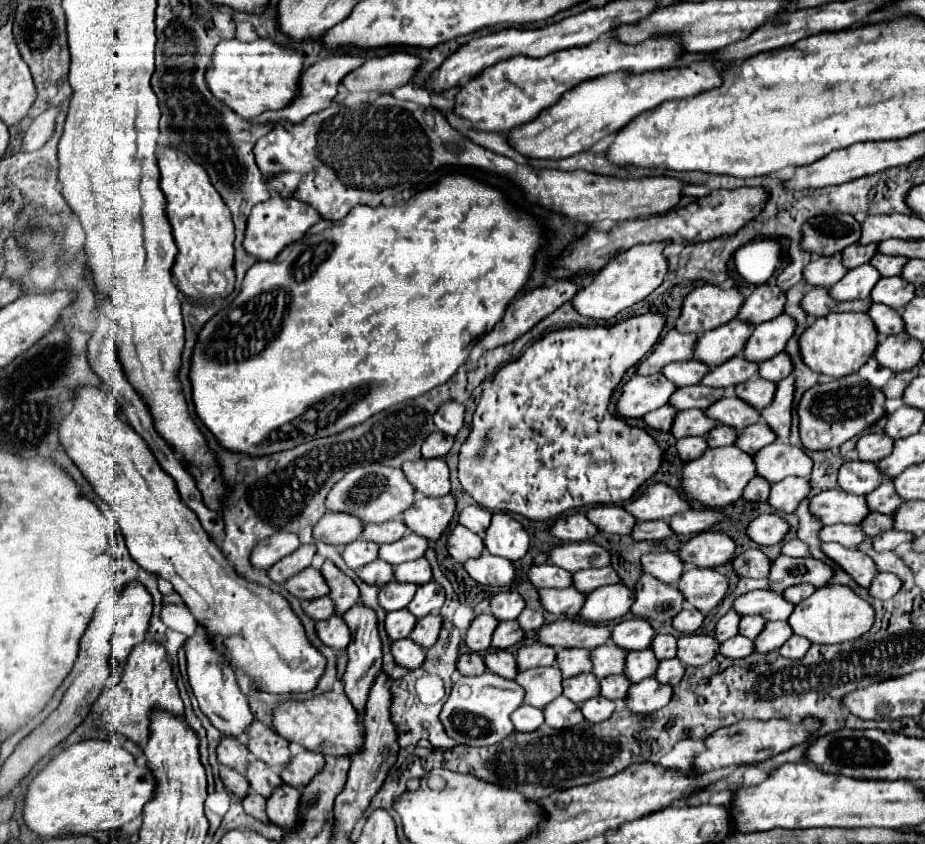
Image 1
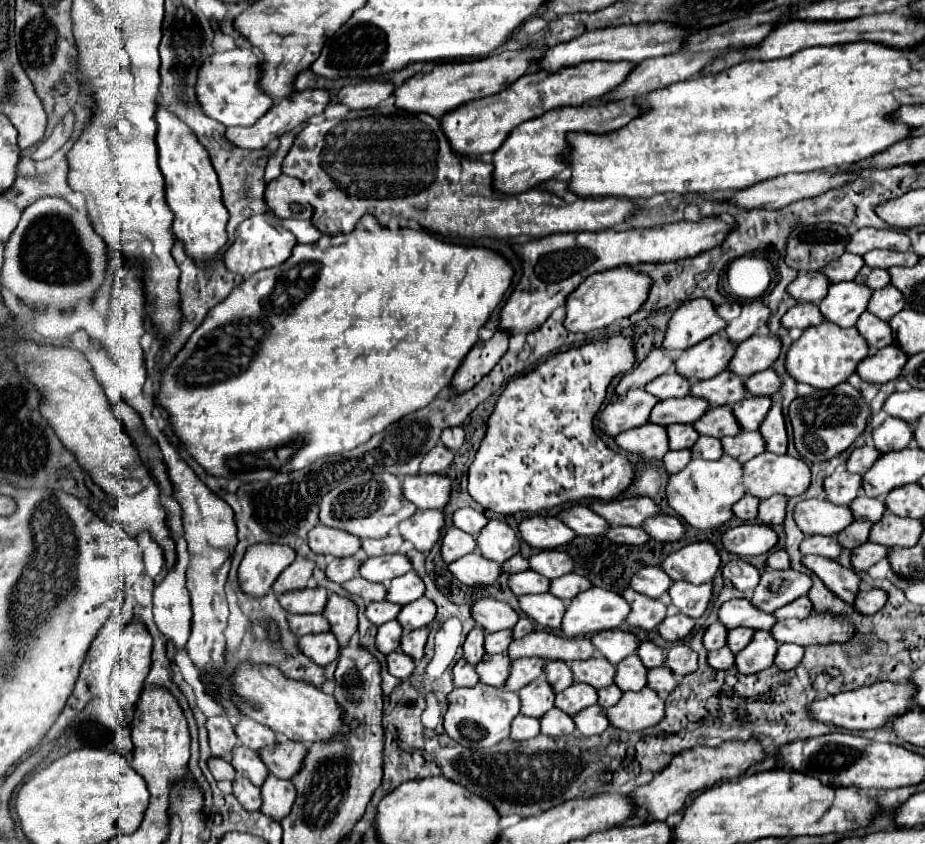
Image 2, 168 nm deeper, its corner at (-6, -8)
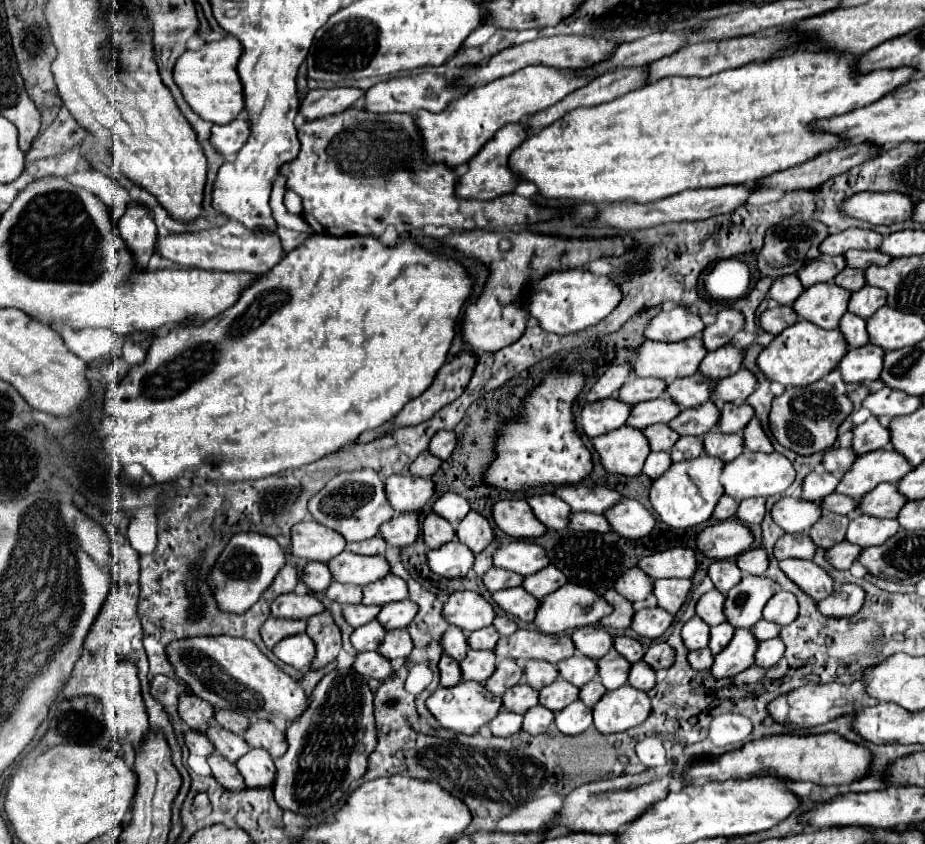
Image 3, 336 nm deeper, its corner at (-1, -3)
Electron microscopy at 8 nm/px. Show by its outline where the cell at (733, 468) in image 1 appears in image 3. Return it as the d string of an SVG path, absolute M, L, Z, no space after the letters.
M700 455L690 461L674 463L660 479L656 479L650 487L650 503L654 513L668 527L694 527L710 519L720 495L724 489L720 487L720 473L724 463L716 457Z

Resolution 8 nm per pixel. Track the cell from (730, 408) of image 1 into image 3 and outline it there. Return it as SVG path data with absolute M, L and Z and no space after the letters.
M706 401L700 407L694 409L684 409L678 413L676 419L672 419L668 425L678 433L678 435L694 435L700 437L716 427L720 419L720 411L712 401Z

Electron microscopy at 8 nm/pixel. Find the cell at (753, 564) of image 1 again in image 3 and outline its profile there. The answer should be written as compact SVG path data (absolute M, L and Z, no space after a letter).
M714 561L708 567L708 577L712 579L716 591L726 595L736 583L740 583L742 571L736 567L734 561Z

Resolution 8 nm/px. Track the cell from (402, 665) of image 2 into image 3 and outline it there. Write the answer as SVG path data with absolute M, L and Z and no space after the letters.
M376 651L370 653L358 653L352 669L356 673L360 673L362 677L372 677L372 679L384 679L388 675L392 675L392 665L388 659L384 659L382 655L376 655Z

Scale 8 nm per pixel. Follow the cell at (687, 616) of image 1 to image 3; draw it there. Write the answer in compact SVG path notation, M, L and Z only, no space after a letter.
M652 607L652 609L640 609L634 613L630 629L646 639L658 639L660 635L664 635L664 631L670 627L674 615L670 615L668 611L660 609L660 607Z

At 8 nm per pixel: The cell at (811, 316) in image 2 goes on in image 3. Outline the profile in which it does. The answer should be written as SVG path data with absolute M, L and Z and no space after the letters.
M784 305L784 307L772 307L772 309L766 309L762 315L760 315L760 327L766 331L766 333L772 333L772 335L778 335L780 331L784 331L786 327L790 327L792 323L796 323L796 315L792 315L792 307Z

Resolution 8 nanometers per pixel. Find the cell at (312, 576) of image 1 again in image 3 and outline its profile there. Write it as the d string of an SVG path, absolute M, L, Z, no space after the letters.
M280 595L270 603L270 613L278 619L308 619L324 611L324 605L314 595Z

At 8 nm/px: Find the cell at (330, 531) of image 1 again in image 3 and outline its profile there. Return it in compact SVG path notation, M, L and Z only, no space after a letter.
M302 521L292 527L292 555L306 561L326 563L344 551L346 539L336 535L332 529L316 523Z

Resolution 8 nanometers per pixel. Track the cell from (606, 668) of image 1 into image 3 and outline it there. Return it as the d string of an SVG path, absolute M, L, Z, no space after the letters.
M574 653L572 657L560 661L556 667L558 667L560 677L576 687L586 685L588 681L592 681L596 677L596 661L580 655L580 653Z

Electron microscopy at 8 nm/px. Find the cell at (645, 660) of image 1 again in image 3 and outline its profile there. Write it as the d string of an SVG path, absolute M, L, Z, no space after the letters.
M610 649L604 657L598 659L596 665L598 665L600 681L602 681L602 685L604 685L608 691L626 685L630 663L628 663L618 651L612 651L612 649Z

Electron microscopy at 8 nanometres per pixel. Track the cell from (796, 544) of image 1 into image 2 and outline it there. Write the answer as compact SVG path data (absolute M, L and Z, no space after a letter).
M777 550L773 552L769 558L767 558L767 566L769 568L775 568L775 570L785 570L791 566L791 560L789 560L789 554L785 550Z

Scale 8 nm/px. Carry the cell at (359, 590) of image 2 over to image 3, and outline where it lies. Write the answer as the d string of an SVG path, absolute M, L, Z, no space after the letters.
M332 581L330 587L326 589L326 597L336 601L336 603L360 603L360 595L362 595L362 589L360 587L354 587L354 585L342 585L342 583L336 583Z

